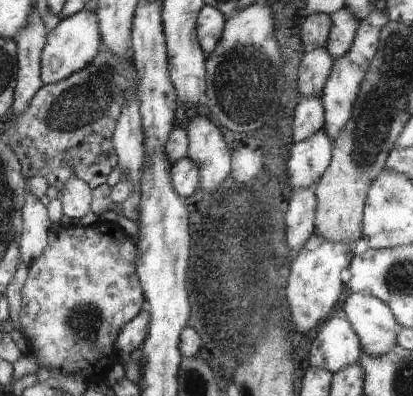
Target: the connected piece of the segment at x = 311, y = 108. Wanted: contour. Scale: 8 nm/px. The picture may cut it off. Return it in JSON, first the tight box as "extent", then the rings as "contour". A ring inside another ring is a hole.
{"extent":[294,96,325,143],"contour":[[[317,96],[301,97],[294,110],[294,143],[318,133],[325,124],[323,103]]]}

